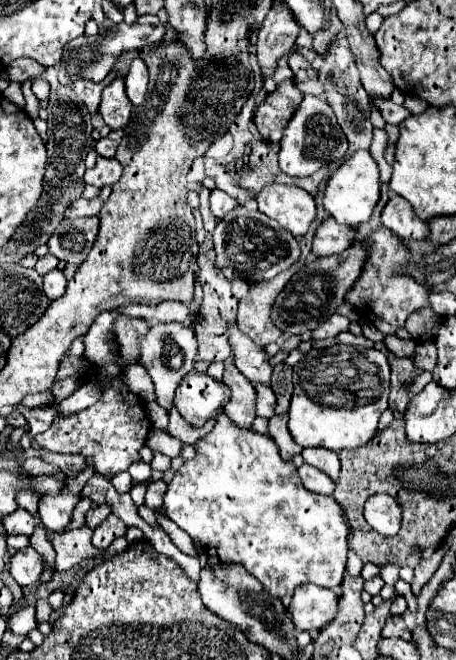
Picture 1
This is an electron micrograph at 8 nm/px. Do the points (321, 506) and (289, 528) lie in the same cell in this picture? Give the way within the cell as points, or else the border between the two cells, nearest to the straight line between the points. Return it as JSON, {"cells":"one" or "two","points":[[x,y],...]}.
{"cells":"one","points":[[304,520]]}

